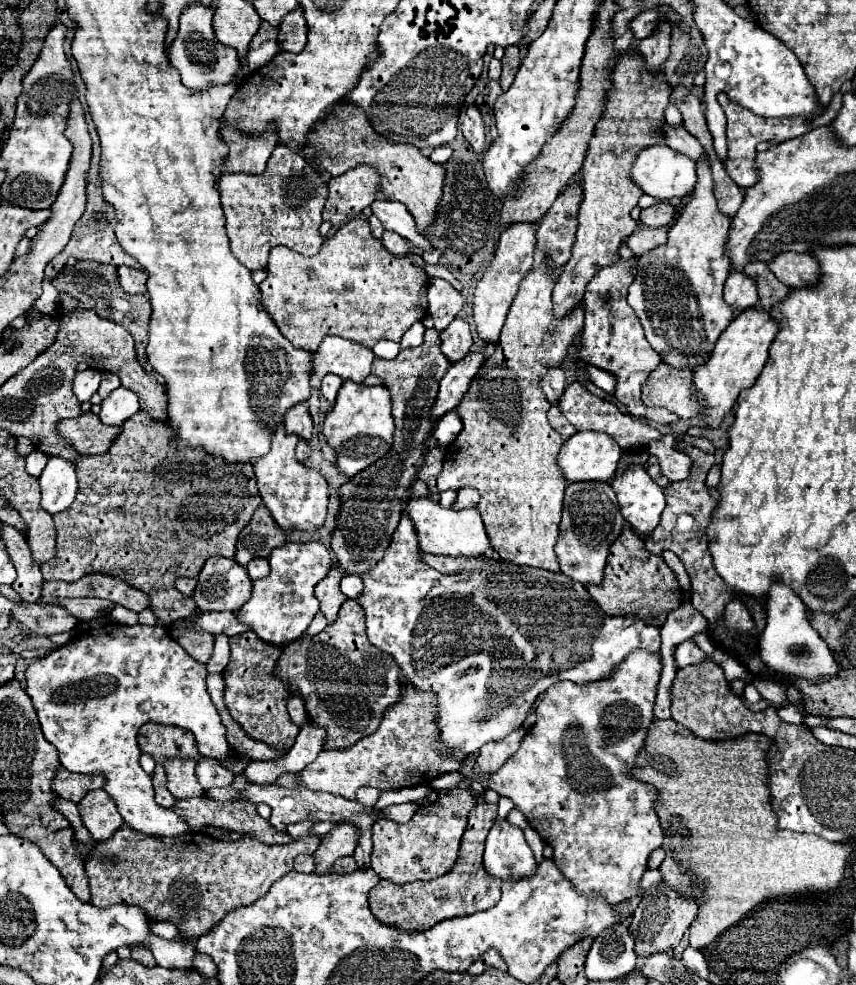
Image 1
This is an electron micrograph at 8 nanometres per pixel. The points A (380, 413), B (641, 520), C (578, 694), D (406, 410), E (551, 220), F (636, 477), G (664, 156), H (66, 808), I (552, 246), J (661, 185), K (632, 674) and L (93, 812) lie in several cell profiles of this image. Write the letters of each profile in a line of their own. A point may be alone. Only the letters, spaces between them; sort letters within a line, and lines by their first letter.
A
B F
C K
D
E I
G J
H
L

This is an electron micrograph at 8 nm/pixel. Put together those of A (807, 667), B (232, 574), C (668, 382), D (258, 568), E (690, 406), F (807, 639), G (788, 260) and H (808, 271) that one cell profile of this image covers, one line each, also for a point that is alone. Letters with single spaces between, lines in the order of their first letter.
A F
B
C E
D
G H

